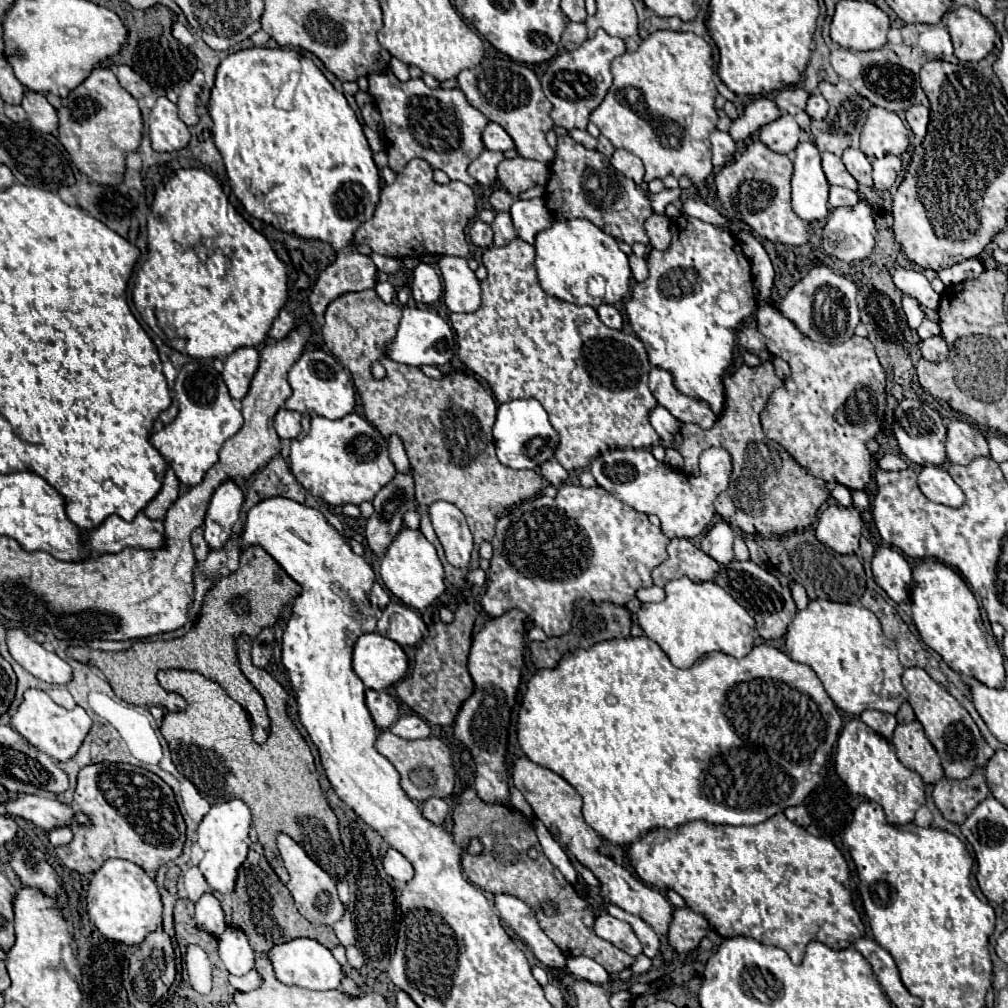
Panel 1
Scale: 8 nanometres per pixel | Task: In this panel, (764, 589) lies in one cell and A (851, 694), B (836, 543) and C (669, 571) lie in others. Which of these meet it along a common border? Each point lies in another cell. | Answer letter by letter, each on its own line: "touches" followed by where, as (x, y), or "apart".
A: touches (790, 622)
B: apart
C: touches (717, 573)

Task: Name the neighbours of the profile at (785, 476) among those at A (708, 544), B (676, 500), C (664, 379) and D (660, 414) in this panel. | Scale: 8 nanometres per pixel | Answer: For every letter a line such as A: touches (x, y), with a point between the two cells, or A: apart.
A: touches (730, 525)
B: touches (730, 480)
C: touches (699, 425)
D: touches (678, 432)

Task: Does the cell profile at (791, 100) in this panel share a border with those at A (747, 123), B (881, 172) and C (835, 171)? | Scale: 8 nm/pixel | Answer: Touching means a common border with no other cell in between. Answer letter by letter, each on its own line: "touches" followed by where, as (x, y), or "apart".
A: touches (777, 105)
B: apart
C: apart

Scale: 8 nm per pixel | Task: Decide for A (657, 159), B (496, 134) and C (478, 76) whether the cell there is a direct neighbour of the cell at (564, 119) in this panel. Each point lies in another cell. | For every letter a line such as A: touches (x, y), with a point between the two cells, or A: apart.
A: touches (608, 88)
B: apart
C: touches (547, 100)

